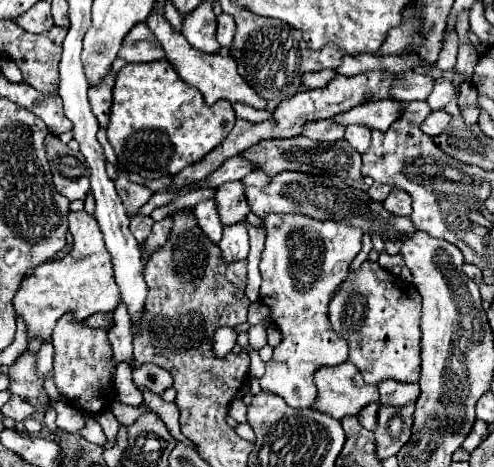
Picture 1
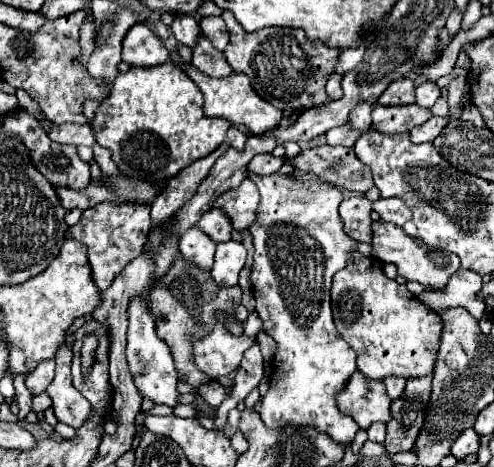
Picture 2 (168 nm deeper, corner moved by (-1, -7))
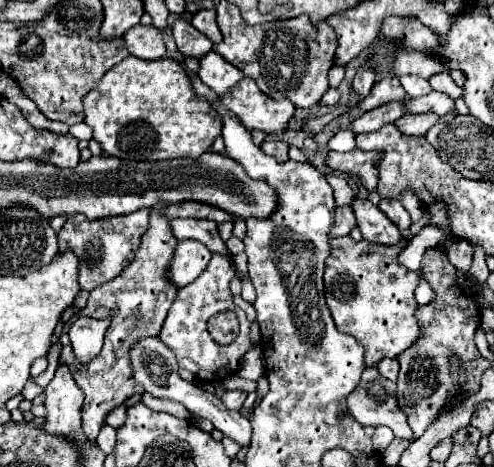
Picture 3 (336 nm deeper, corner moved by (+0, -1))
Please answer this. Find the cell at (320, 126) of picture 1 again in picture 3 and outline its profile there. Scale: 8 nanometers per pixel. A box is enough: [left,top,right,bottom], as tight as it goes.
[350,101,404,133]

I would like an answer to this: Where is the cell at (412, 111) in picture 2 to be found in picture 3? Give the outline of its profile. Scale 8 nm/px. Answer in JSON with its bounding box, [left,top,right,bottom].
[406,91,454,115]

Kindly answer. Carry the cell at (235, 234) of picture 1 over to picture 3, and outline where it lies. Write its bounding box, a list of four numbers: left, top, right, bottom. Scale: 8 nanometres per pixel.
[158,253,252,381]

